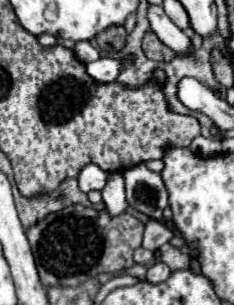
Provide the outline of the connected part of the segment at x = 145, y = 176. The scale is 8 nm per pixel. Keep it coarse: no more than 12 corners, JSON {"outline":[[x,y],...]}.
{"outline":[[137,164],[123,172],[127,204],[161,220],[169,206],[161,176]]}

